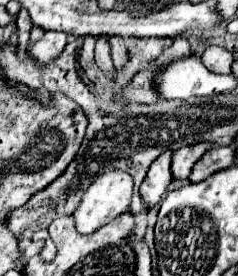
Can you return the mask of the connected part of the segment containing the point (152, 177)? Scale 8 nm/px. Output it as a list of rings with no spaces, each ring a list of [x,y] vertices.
[[[166,152],[166,154],[158,156],[152,162],[152,166],[150,166],[144,182],[140,184],[140,196],[142,196],[142,202],[146,204],[146,208],[156,206],[160,202],[164,190],[172,182],[170,180],[170,154],[172,152]]]

